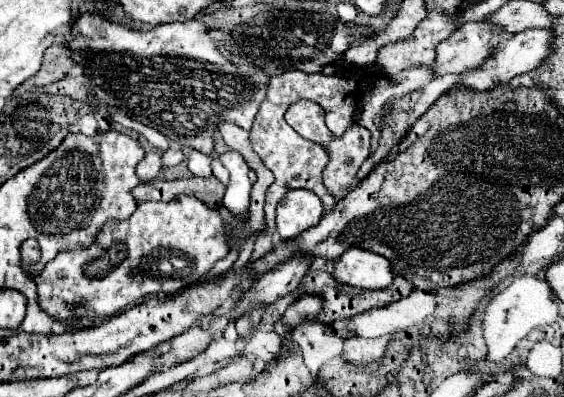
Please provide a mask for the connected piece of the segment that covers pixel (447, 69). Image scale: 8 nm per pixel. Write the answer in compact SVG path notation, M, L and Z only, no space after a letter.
M464 23L448 39L436 45L436 61L432 65L434 77L448 73L464 73L466 69L478 67L492 51L490 43L502 35L488 23Z

